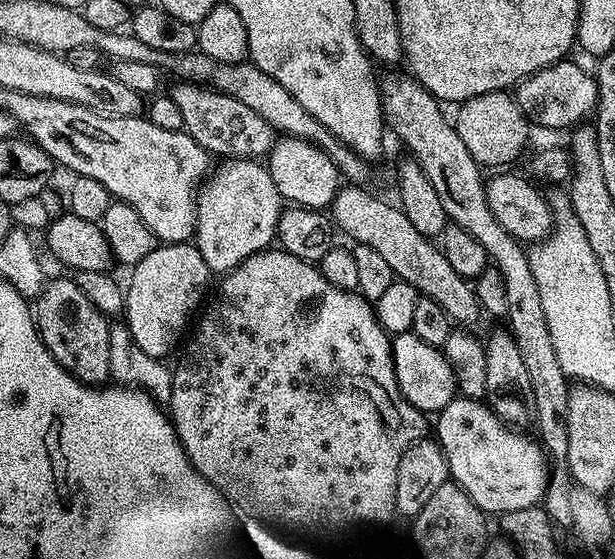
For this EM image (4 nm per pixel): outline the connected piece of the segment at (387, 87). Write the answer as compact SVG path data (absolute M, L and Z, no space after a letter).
M397 72L386 73L389 75L386 78L384 75L379 82L385 125L392 133L394 130L405 141L405 146L409 149L408 153L423 168L423 172L427 176L427 180L431 180L435 192L439 192L439 200L443 200L443 208L447 212L449 222L454 226L467 228L467 232L471 232L471 236L475 236L475 240L479 240L479 244L483 244L490 263L493 263L503 276L503 284L507 287L507 308L509 309L507 326L513 339L519 344L519 352L523 355L523 362L527 364L527 376L531 376L531 392L535 392L533 412L535 427L537 426L538 430L536 433L539 435L541 445L545 448L546 455L554 463L559 462L561 465L567 456L567 400L571 382L559 364L559 356L555 356L555 344L551 344L551 332L547 328L547 312L543 312L543 304L539 300L539 287L535 284L535 275L531 272L529 250L518 242L515 236L511 236L511 232L507 232L507 228L503 228L503 224L499 224L499 220L495 220L495 212L491 212L485 195L486 179L481 178L482 167L471 156L471 152L467 152L467 144L463 144L463 140L459 140L459 132L451 121L450 115L448 118L441 111L442 103L429 91L424 90L421 83L408 73L405 73L406 75L393 73Z

